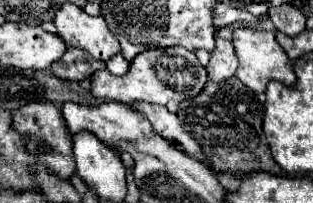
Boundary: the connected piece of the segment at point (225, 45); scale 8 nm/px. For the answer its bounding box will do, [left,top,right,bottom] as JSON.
[208,37,238,83]

